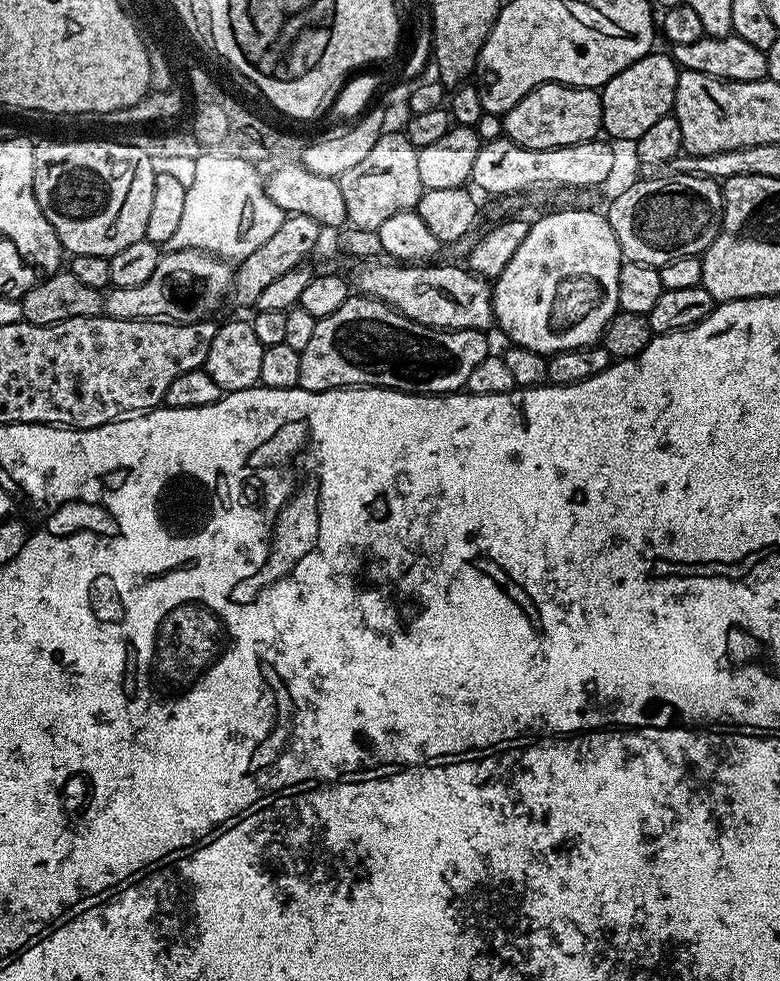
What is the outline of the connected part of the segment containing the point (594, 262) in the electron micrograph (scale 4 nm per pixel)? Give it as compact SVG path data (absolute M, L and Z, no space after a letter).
M571 207L561 212L548 212L536 221L533 219L522 246L518 246L506 270L502 270L500 277L491 285L495 327L500 327L515 347L534 350L547 357L556 352L600 344L610 318L616 316L620 306L618 274L622 257L608 217L603 211L596 212L595 207Z

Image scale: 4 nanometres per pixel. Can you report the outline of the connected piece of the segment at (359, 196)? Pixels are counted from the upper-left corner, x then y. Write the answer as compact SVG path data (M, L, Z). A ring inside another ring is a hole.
M385 131L364 161L346 170L338 179L346 202L347 223L362 230L376 230L391 215L413 211L420 195L426 191L418 178L418 150L403 131Z

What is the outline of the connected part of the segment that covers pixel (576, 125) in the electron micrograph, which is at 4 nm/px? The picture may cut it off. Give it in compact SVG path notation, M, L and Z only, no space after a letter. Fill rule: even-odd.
M540 84L510 111L503 113L504 136L530 150L570 146L601 135L602 102L595 88L571 88L568 84Z

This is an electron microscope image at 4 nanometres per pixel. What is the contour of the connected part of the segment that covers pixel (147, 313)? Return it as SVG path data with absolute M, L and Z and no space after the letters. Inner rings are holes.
M187 248L177 252L165 251L160 257L158 266L154 266L154 274L142 282L142 286L126 286L125 288L109 287L102 296L103 315L115 320L166 320L170 324L196 324L199 320L209 319L212 311L220 304L224 295L229 295L234 284L234 268L229 261L219 256L211 256L197 248Z

